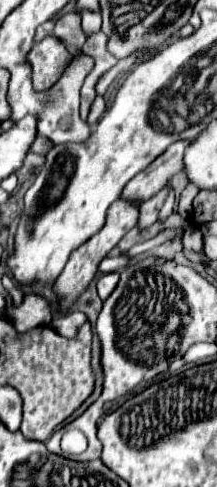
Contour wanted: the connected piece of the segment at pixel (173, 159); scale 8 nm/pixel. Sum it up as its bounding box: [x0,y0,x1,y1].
[122,142,188,202]

